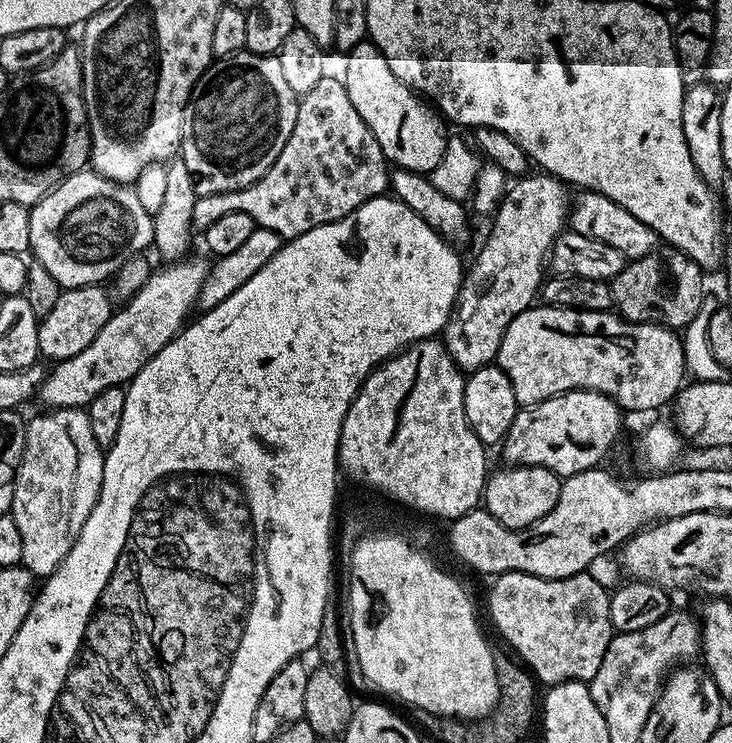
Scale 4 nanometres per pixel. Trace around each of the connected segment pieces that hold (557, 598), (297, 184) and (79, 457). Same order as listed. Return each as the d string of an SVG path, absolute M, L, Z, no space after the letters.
M504 572L495 577L491 584L488 612L501 638L513 648L511 651L523 661L541 685L551 686L567 680L591 682L594 674L598 674L598 666L602 666L602 654L606 654L606 646L610 646L614 635L610 622L609 589L598 586L598 582L594 582L587 572L579 572L561 580L538 578L534 574L521 572Z
M326 74L314 90L299 97L298 118L294 122L294 130L282 146L282 154L274 158L274 166L258 178L250 186L233 192L222 194L200 194L194 202L192 226L202 234L215 222L231 212L250 214L257 228L274 230L281 241L287 242L306 234L306 230L314 230L318 226L326 226L330 222L338 222L346 218L346 214L356 212L358 206L370 202L376 196L383 196L390 188L390 165L382 154L382 146L378 146L378 138L370 134L370 126L362 122L358 110L354 110L354 102L350 102L350 94L346 94L346 86L339 75Z
M54 408L29 419L24 453L16 471L12 521L22 534L20 564L36 578L47 578L70 554L90 510L100 497L105 449L90 430L90 418L82 408Z

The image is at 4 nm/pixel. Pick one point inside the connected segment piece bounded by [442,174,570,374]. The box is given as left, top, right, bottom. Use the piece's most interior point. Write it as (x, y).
(507, 277)

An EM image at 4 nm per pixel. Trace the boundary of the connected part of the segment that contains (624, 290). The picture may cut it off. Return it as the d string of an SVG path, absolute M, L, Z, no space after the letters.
M657 247L655 252L627 261L623 270L611 280L615 311L632 324L663 324L666 328L681 330L699 314L700 307L704 304L704 276L702 269L686 254L676 248Z

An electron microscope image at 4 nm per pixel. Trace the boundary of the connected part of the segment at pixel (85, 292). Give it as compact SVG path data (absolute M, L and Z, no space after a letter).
M100 284L63 289L58 302L51 307L50 314L39 319L37 330L40 356L45 361L59 362L66 358L74 358L74 354L82 354L82 350L86 350L86 346L90 346L94 338L98 338L102 326L110 322L113 311L112 300Z

